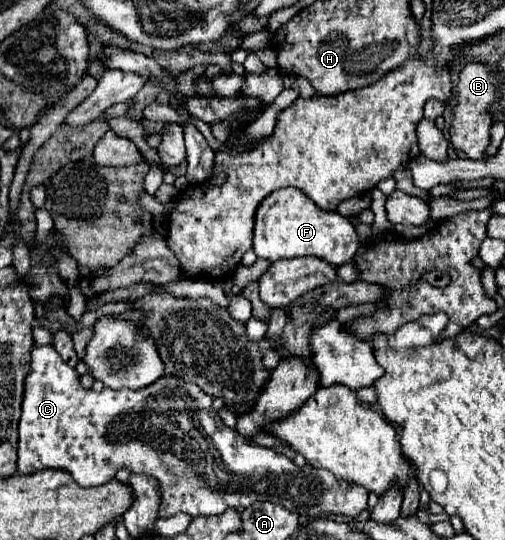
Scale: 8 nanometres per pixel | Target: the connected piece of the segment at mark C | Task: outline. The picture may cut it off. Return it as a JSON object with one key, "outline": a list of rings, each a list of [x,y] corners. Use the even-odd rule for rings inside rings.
{"outline":[[[35,346],[31,352],[31,372],[25,380],[23,414],[19,420],[17,470],[21,474],[33,474],[43,468],[59,468],[71,472],[77,484],[89,488],[113,480],[119,466],[127,466],[131,472],[151,474],[161,482],[161,518],[169,518],[177,512],[191,516],[215,516],[223,514],[227,508],[243,510],[253,502],[269,500],[291,512],[295,510],[301,524],[305,524],[305,518],[317,520],[325,516],[353,520],[367,508],[365,488],[349,484],[347,480],[337,480],[333,472],[325,472],[309,464],[299,468],[287,456],[273,452],[271,448],[251,444],[247,438],[227,428],[221,418],[217,418],[211,404],[213,400],[199,386],[167,374],[141,390],[85,390],[75,368],[67,366],[53,346]]]}

